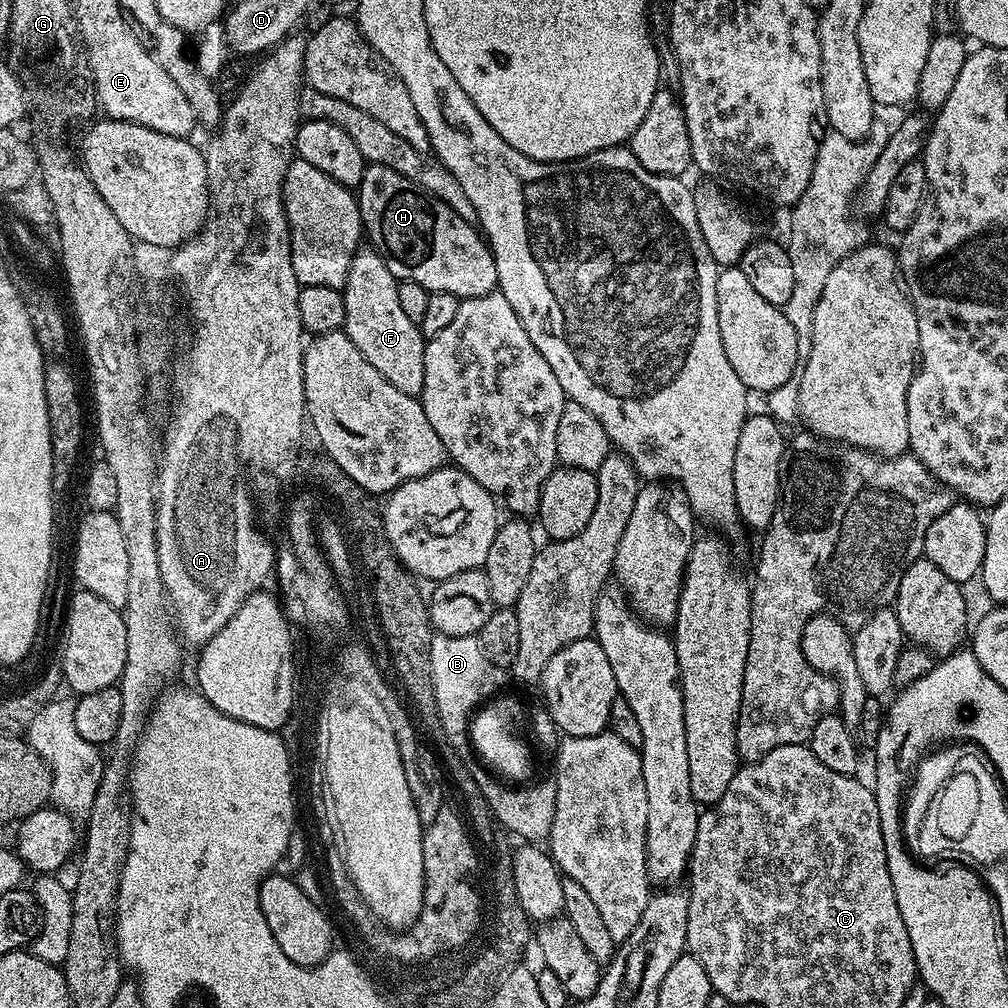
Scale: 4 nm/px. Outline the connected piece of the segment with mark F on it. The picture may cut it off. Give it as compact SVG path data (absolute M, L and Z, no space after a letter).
M371 246L361 247L354 254L354 258L348 267L346 282L343 286L344 294L344 322L342 331L362 350L362 358L382 374L402 394L407 396L419 397L422 390L422 374L424 373L424 346L426 338L420 333L418 325L410 322L406 314L402 311L402 306L398 303L398 281L390 270L386 270L386 262L378 255L375 248Z

